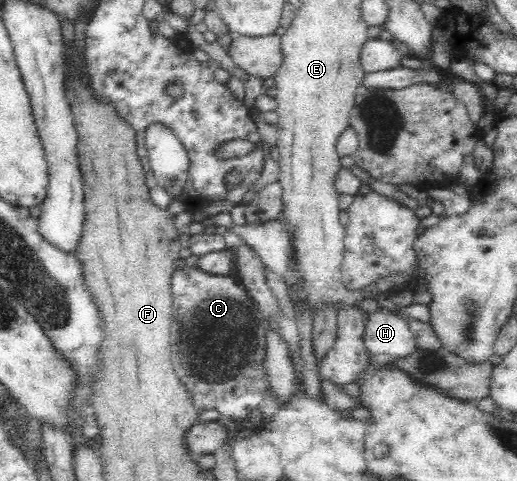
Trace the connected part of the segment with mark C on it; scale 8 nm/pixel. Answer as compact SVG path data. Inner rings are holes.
M184 265L174 272L171 283L173 318L170 342L177 376L202 410L216 408L223 415L243 421L249 410L262 405L267 394L261 361L265 347L263 311L232 275L215 275L204 272L198 266Z

